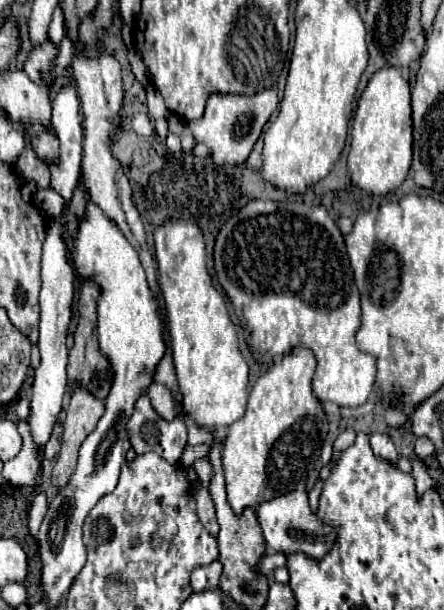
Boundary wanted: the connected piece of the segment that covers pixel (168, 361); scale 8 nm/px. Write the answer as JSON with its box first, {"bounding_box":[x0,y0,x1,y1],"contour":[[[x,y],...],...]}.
{"bounding_box":[154,350,178,394],"contour":[[[170,350],[166,352],[164,360],[160,362],[160,368],[156,370],[156,376],[154,376],[156,382],[160,384],[166,384],[172,394],[178,394],[178,384],[176,384],[176,374],[174,374],[174,368],[172,368],[172,358],[170,358]]]}

